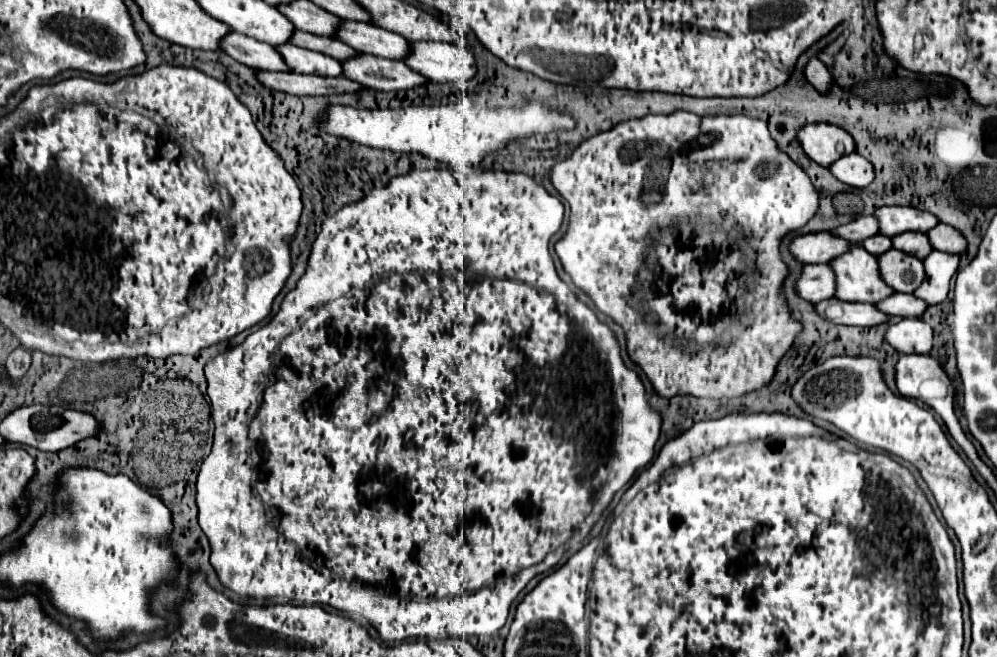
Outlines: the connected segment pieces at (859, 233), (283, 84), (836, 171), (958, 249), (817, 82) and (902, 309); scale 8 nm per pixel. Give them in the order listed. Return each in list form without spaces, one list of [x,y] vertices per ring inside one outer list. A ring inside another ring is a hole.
[[[860,216],[854,222],[848,222],[830,230],[830,234],[846,238],[850,244],[862,244],[862,240],[874,236],[876,232],[878,232],[878,224],[874,222],[872,216]]]
[[[254,70],[254,74],[258,82],[264,84],[266,88],[296,96],[328,96],[362,88],[360,84],[344,76],[328,78],[328,76],[304,76],[294,72],[262,72],[262,70]]]
[[[856,152],[838,158],[836,162],[832,162],[828,166],[828,170],[840,182],[844,182],[848,186],[856,186],[856,188],[864,188],[864,186],[868,186],[874,180],[872,164],[866,158],[862,158],[860,154],[856,154]]]
[[[936,224],[934,228],[930,228],[926,232],[930,246],[934,250],[942,250],[942,252],[954,252],[954,254],[962,254],[962,250],[966,250],[966,240],[962,238],[962,234],[958,234],[958,230],[954,230],[952,226],[946,224]]]
[[[810,58],[806,68],[804,68],[804,76],[806,80],[820,92],[826,92],[832,84],[832,72],[830,68],[826,68],[818,58]]]
[[[894,292],[888,298],[876,302],[876,308],[880,312],[884,312],[886,316],[902,316],[902,318],[920,318],[922,312],[926,310],[926,304],[918,298],[914,298],[912,294],[902,294],[902,292]]]

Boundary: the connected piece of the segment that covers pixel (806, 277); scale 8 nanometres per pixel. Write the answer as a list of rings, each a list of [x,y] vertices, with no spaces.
[[[806,264],[794,286],[800,298],[816,304],[834,296],[834,274],[828,264]]]

